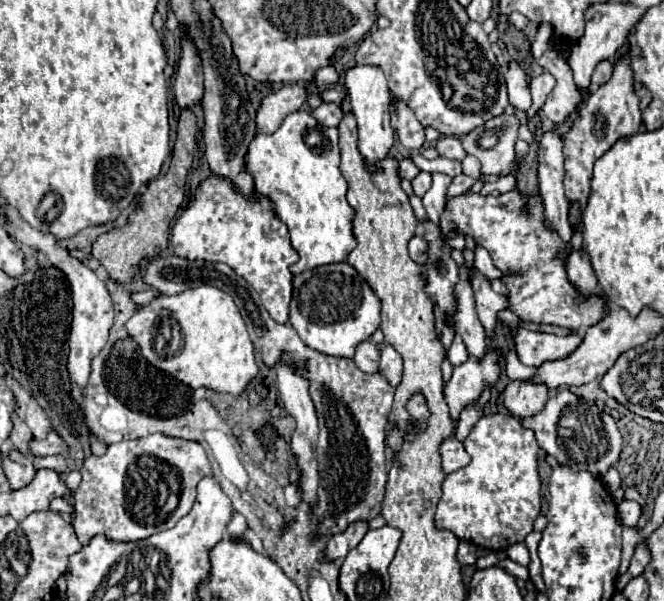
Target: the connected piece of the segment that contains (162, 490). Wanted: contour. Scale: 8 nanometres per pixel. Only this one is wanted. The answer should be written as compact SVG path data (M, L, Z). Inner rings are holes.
M155 433L145 439L113 443L105 455L89 455L83 461L83 479L75 491L73 527L77 539L81 545L97 535L111 541L141 541L157 531L171 529L189 513L197 483L209 473L211 463L197 441Z

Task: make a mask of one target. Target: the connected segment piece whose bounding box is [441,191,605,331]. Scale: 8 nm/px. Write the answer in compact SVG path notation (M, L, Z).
M509 191L501 193L499 197L463 193L459 197L447 199L445 213L441 215L441 231L449 239L453 239L455 229L483 245L489 251L493 265L499 267L503 273L521 273L519 277L505 277L503 283L509 289L511 311L523 321L551 323L577 331L581 327L595 325L597 319L603 317L605 301L597 295L581 301L575 287L567 281L565 263L555 257L555 253L563 249L563 243L557 233L549 231L543 225L543 205L539 195L533 199L525 199L517 191Z

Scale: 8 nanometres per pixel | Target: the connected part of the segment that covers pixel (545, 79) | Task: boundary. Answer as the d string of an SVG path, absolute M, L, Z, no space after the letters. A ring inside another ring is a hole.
M543 73L543 75L535 77L535 79L531 79L531 95L533 95L535 111L541 109L543 101L553 91L553 87L555 87L555 77L551 73Z

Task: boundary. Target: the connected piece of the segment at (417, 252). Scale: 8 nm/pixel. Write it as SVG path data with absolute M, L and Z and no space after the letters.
M415 235L409 241L409 255L417 263L425 263L427 261L427 241L423 241L421 235Z

